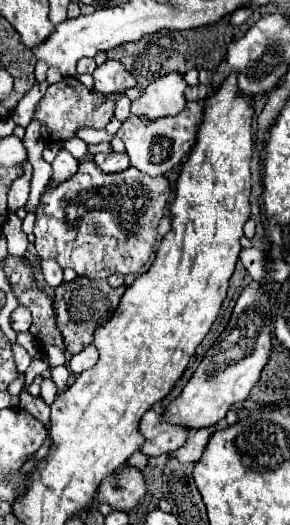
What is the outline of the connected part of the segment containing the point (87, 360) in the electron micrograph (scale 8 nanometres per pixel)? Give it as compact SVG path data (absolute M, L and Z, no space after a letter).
M89 345L89 347L85 347L81 353L77 353L77 355L71 357L69 369L71 369L75 375L79 375L79 373L91 369L91 367L97 363L97 357L99 357L99 353L97 353L95 345Z

